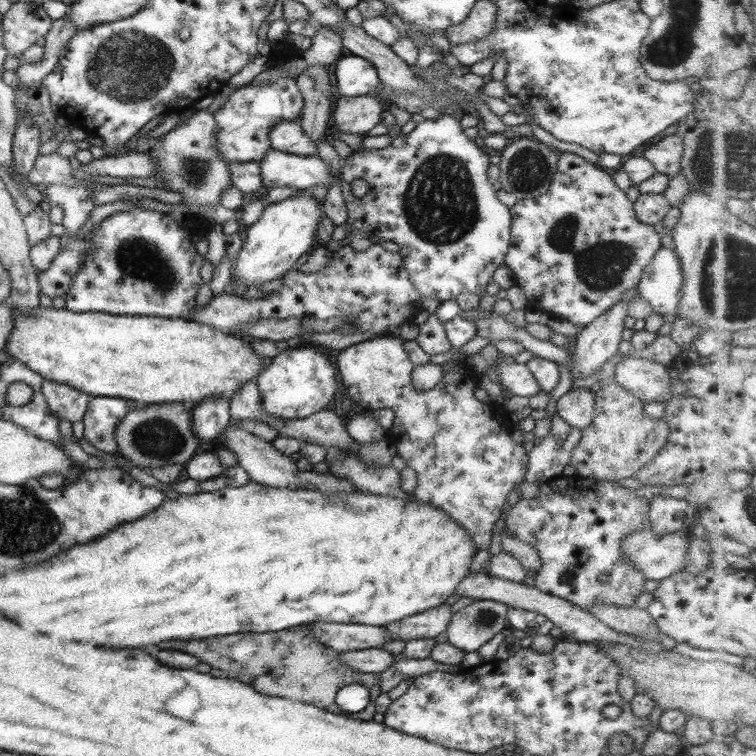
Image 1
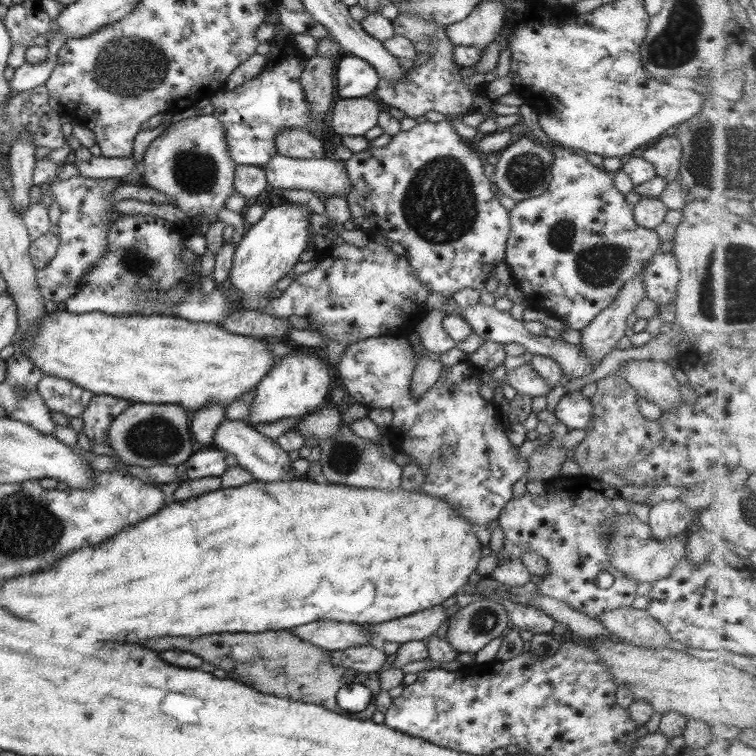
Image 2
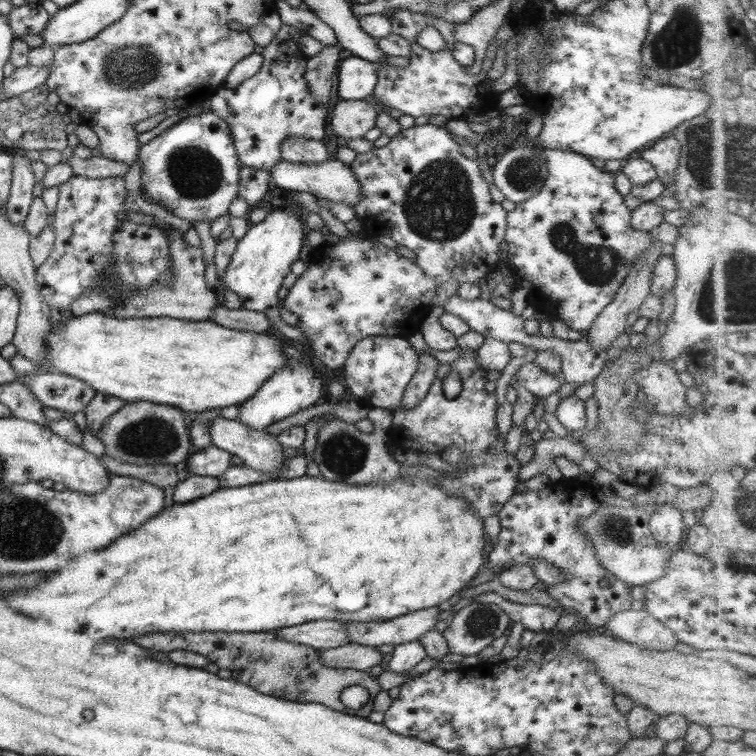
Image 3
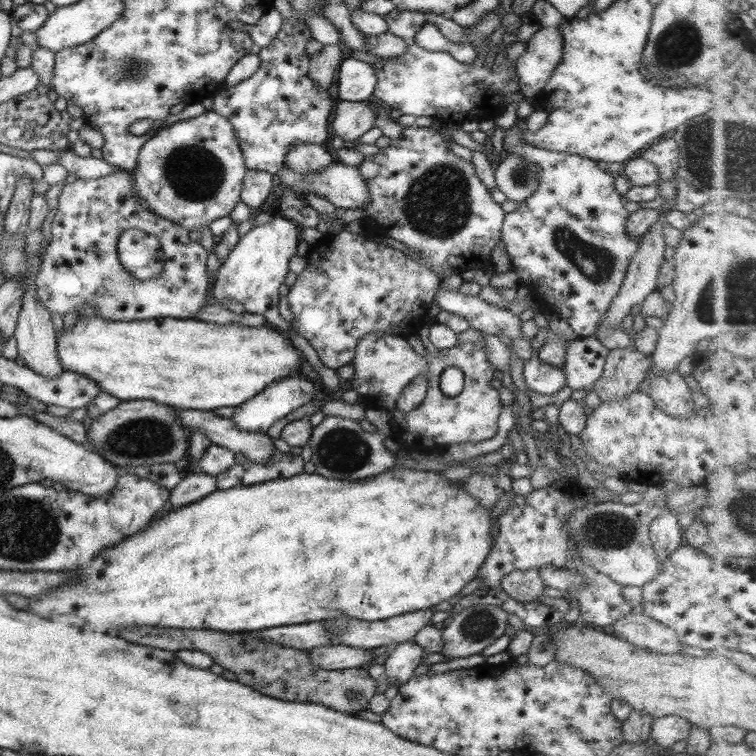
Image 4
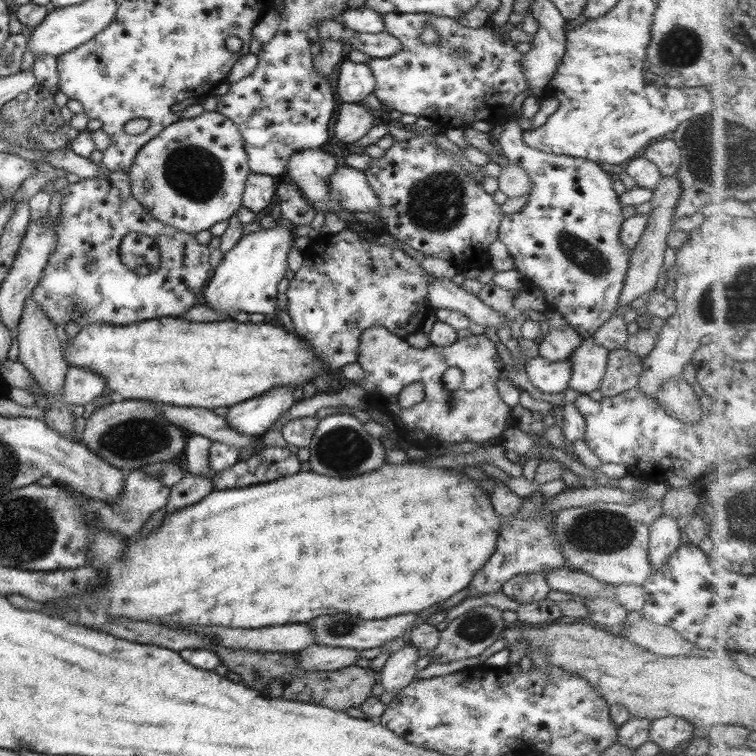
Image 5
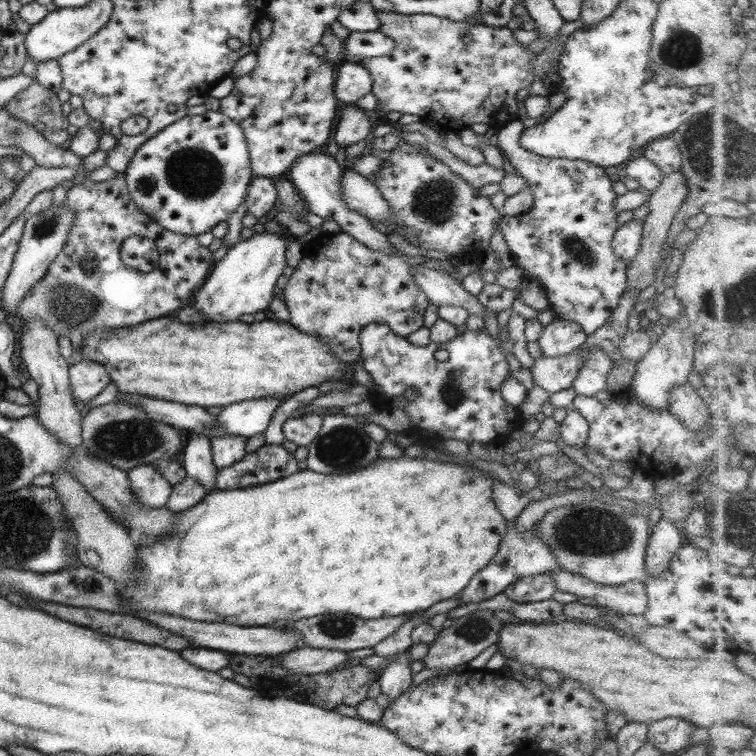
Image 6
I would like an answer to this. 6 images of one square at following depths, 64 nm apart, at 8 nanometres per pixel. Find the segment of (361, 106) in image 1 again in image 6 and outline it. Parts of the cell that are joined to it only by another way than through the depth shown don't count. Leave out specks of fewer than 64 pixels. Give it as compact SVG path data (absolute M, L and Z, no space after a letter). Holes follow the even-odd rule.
M341 105L341 115L337 125L333 140L342 150L359 140L363 140L371 132L371 124L367 114L356 105Z

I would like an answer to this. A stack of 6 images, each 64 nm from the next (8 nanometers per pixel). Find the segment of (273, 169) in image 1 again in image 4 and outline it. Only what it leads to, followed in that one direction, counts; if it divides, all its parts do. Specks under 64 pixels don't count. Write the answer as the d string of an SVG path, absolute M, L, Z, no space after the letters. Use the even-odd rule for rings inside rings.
M331 162L330 166L315 172L315 174L297 174L293 170L289 170L287 166L281 166L277 172L275 172L277 178L280 180L280 184L283 187L289 187L299 192L301 195L307 192L327 200L329 204L332 204L335 208L345 208L345 210L355 211L363 210L369 202L369 193L367 193L367 185L361 178L357 167L349 166L339 162Z

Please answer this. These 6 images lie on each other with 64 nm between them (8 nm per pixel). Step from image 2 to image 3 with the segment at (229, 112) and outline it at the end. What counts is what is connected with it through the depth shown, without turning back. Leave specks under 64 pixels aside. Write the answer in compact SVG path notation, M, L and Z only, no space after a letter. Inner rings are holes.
M282 24L280 30L277 30L277 33L273 35L271 42L263 47L263 51L260 53L262 65L257 74L247 81L241 82L236 88L229 90L223 87L219 88L209 99L210 110L229 126L231 142L235 147L235 155L237 155L241 166L269 171L279 160L282 160L279 156L279 146L285 138L297 136L297 138L321 141L325 134L327 106L317 103L310 96L306 86L303 74L307 70L306 63L309 61L309 57L299 49L301 36L302 33L299 30Z

